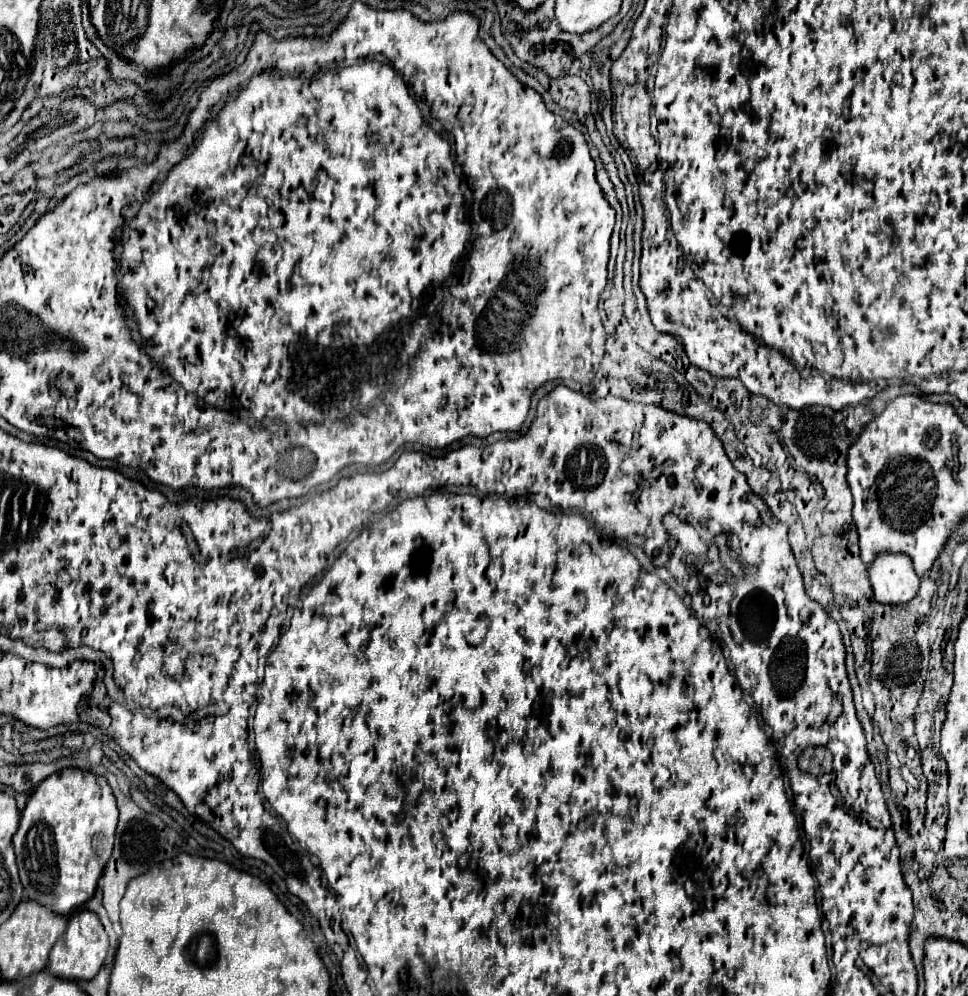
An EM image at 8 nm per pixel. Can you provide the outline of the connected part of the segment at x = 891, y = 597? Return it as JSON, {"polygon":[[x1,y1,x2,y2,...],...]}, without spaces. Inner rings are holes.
{"polygon":[[881,552,867,568,875,600,881,604,905,604,919,590,919,576,905,554]]}

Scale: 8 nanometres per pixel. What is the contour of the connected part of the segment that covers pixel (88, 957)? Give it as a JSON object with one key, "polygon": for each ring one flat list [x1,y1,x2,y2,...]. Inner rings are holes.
{"polygon":[[83,910,83,912,77,912,71,916,65,934,53,946,53,950,49,954,47,970,53,976,61,976,65,980,91,980,101,970,103,960,107,956,107,950,109,950,109,938,103,930,99,916,91,910]]}

